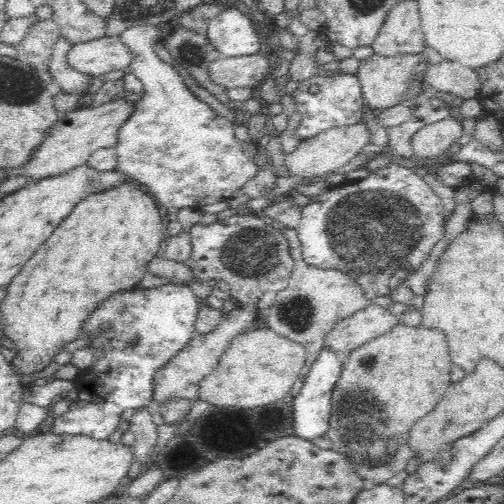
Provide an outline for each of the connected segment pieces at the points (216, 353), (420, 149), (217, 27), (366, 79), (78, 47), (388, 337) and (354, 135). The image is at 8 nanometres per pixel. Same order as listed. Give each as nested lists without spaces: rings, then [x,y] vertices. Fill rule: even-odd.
[[[240,306],[229,313],[223,314],[220,324],[216,325],[216,330],[212,330],[206,335],[195,336],[180,353],[176,354],[174,358],[170,358],[170,362],[166,366],[156,370],[153,398],[158,401],[158,404],[178,397],[193,401],[198,400],[198,391],[202,379],[216,368],[220,356],[226,352],[232,340],[235,340],[240,334],[256,329],[258,318],[258,311]]]
[[[448,117],[422,126],[412,136],[412,148],[417,158],[443,158],[444,152],[463,137],[462,123]]]
[[[230,5],[208,22],[206,35],[221,58],[256,54],[263,43],[248,13]]]
[[[374,53],[371,57],[360,60],[356,76],[362,87],[364,104],[377,111],[402,103],[412,82],[423,80],[428,65],[428,57],[424,53],[400,54],[400,56],[380,56]]]
[[[120,35],[104,36],[72,45],[67,54],[68,66],[86,75],[100,77],[113,70],[131,66],[133,54]]]
[[[400,323],[390,332],[369,340],[349,354],[332,391],[332,414],[327,436],[335,451],[345,457],[351,468],[368,485],[386,483],[404,471],[411,462],[415,452],[408,444],[408,432],[416,420],[426,416],[436,406],[436,402],[442,400],[446,388],[450,386],[450,370],[452,364],[448,354],[448,338],[442,330],[436,328],[413,328]]]
[[[362,121],[351,125],[329,128],[319,135],[303,140],[292,154],[286,154],[285,165],[289,176],[322,178],[329,176],[334,170],[346,166],[366,144],[370,144],[370,132]]]

